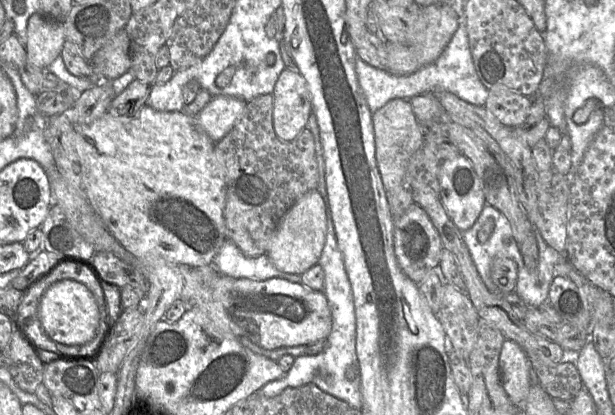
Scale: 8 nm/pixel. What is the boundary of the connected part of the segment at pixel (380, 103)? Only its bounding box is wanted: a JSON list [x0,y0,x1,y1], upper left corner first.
[355,20,489,113]

